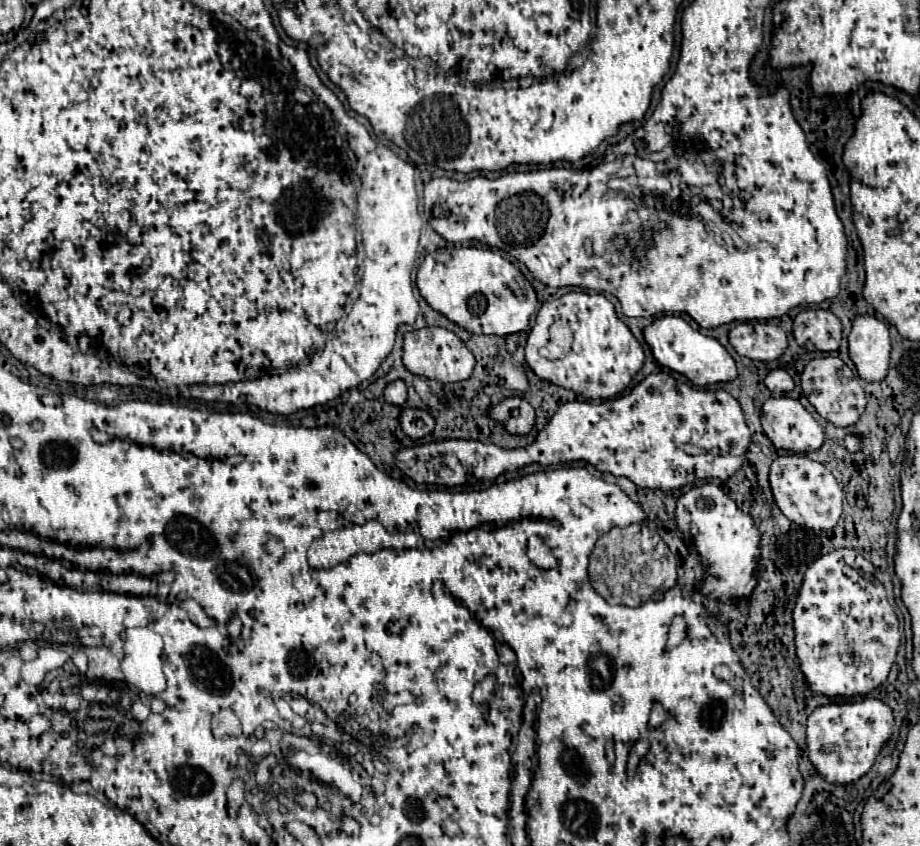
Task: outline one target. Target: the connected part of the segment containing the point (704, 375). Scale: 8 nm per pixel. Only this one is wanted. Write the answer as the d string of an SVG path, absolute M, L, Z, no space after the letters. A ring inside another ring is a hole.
M663 315L663 317L655 319L643 331L643 335L645 335L645 341L651 347L655 359L661 365L685 375L697 387L705 387L705 385L713 385L713 383L725 383L725 381L731 381L737 377L735 361L727 353L727 349L717 339L693 329L683 317Z

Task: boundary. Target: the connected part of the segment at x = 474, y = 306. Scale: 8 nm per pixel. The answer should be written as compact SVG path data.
M443 247L427 253L417 271L417 287L421 297L449 321L461 325L469 333L511 335L527 331L529 317L535 313L535 289L519 285L521 271L491 249L479 247Z

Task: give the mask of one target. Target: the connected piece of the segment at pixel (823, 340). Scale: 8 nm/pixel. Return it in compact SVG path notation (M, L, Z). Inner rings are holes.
M805 309L793 321L793 335L807 351L837 351L843 339L839 317L825 309Z

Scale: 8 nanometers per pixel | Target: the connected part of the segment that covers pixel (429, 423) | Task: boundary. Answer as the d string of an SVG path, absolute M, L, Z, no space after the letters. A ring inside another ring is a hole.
M405 407L399 415L399 423L401 429L407 437L411 439L421 439L425 435L429 435L435 429L435 419L431 413L423 411L423 409L409 409Z

